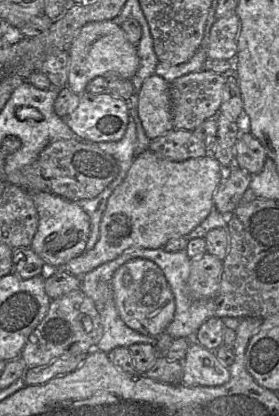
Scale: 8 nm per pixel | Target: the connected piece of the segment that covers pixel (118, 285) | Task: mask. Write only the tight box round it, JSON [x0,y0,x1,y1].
[112,258,174,338]

